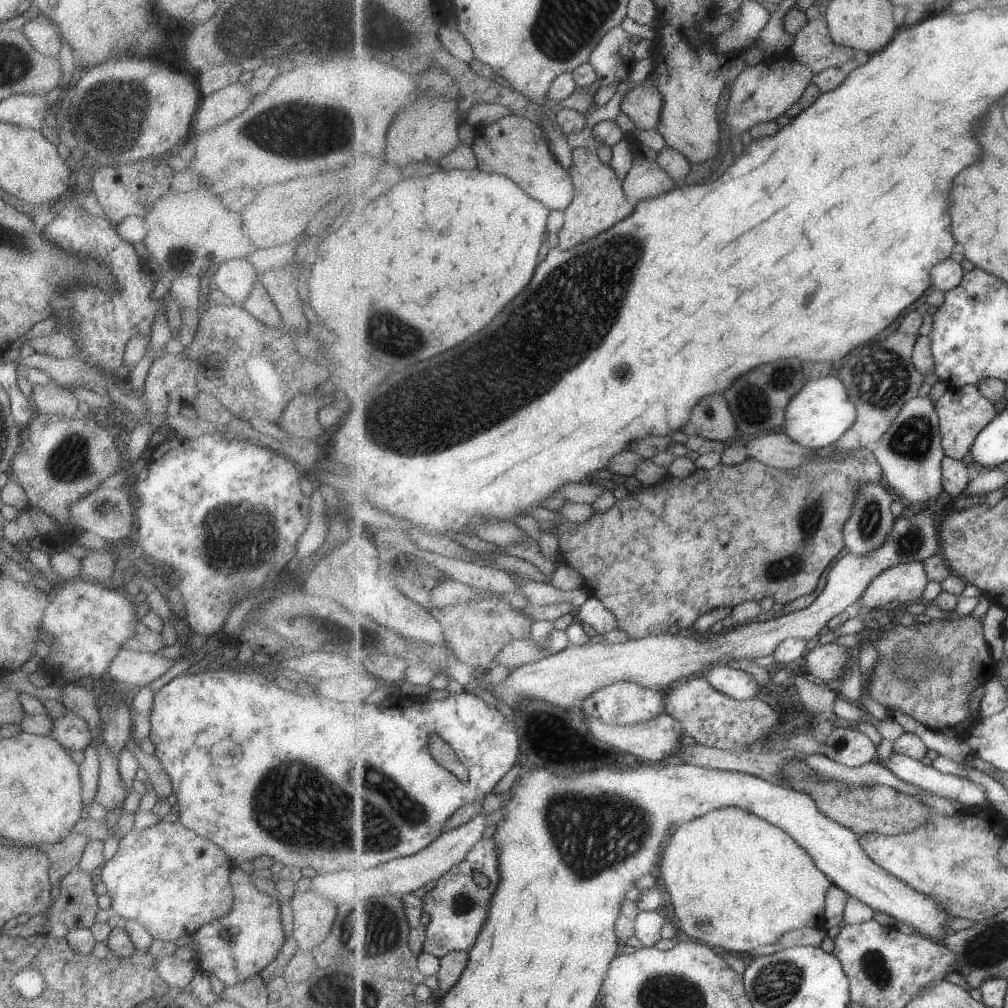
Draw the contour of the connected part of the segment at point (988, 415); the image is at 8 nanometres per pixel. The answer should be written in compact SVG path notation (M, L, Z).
M978 385L952 387L937 402L937 409L941 418L943 445L948 457L959 461L968 460L978 435L988 428L999 415L994 401L987 397Z

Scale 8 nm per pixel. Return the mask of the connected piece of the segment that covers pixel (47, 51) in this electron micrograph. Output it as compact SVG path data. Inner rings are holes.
M44 14L28 20L22 30L38 52L45 55L58 55L60 52L61 36L58 36L56 26Z

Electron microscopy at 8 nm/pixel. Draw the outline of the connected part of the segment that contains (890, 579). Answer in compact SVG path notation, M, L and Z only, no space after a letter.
M925 562L904 563L881 574L864 593L863 604L873 610L896 600L905 606L925 602L922 596L930 583Z

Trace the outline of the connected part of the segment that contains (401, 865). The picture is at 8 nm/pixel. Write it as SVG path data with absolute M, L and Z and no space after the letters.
M480 814L471 821L444 833L436 842L428 848L409 857L394 859L385 865L372 867L371 869L356 869L350 871L338 871L335 873L318 874L311 879L309 890L332 901L336 906L349 901L366 900L374 897L388 895L403 895L408 892L416 892L418 888L426 886L432 880L438 880L448 874L454 866L460 864L469 857L475 846L483 839L488 828L487 814Z

